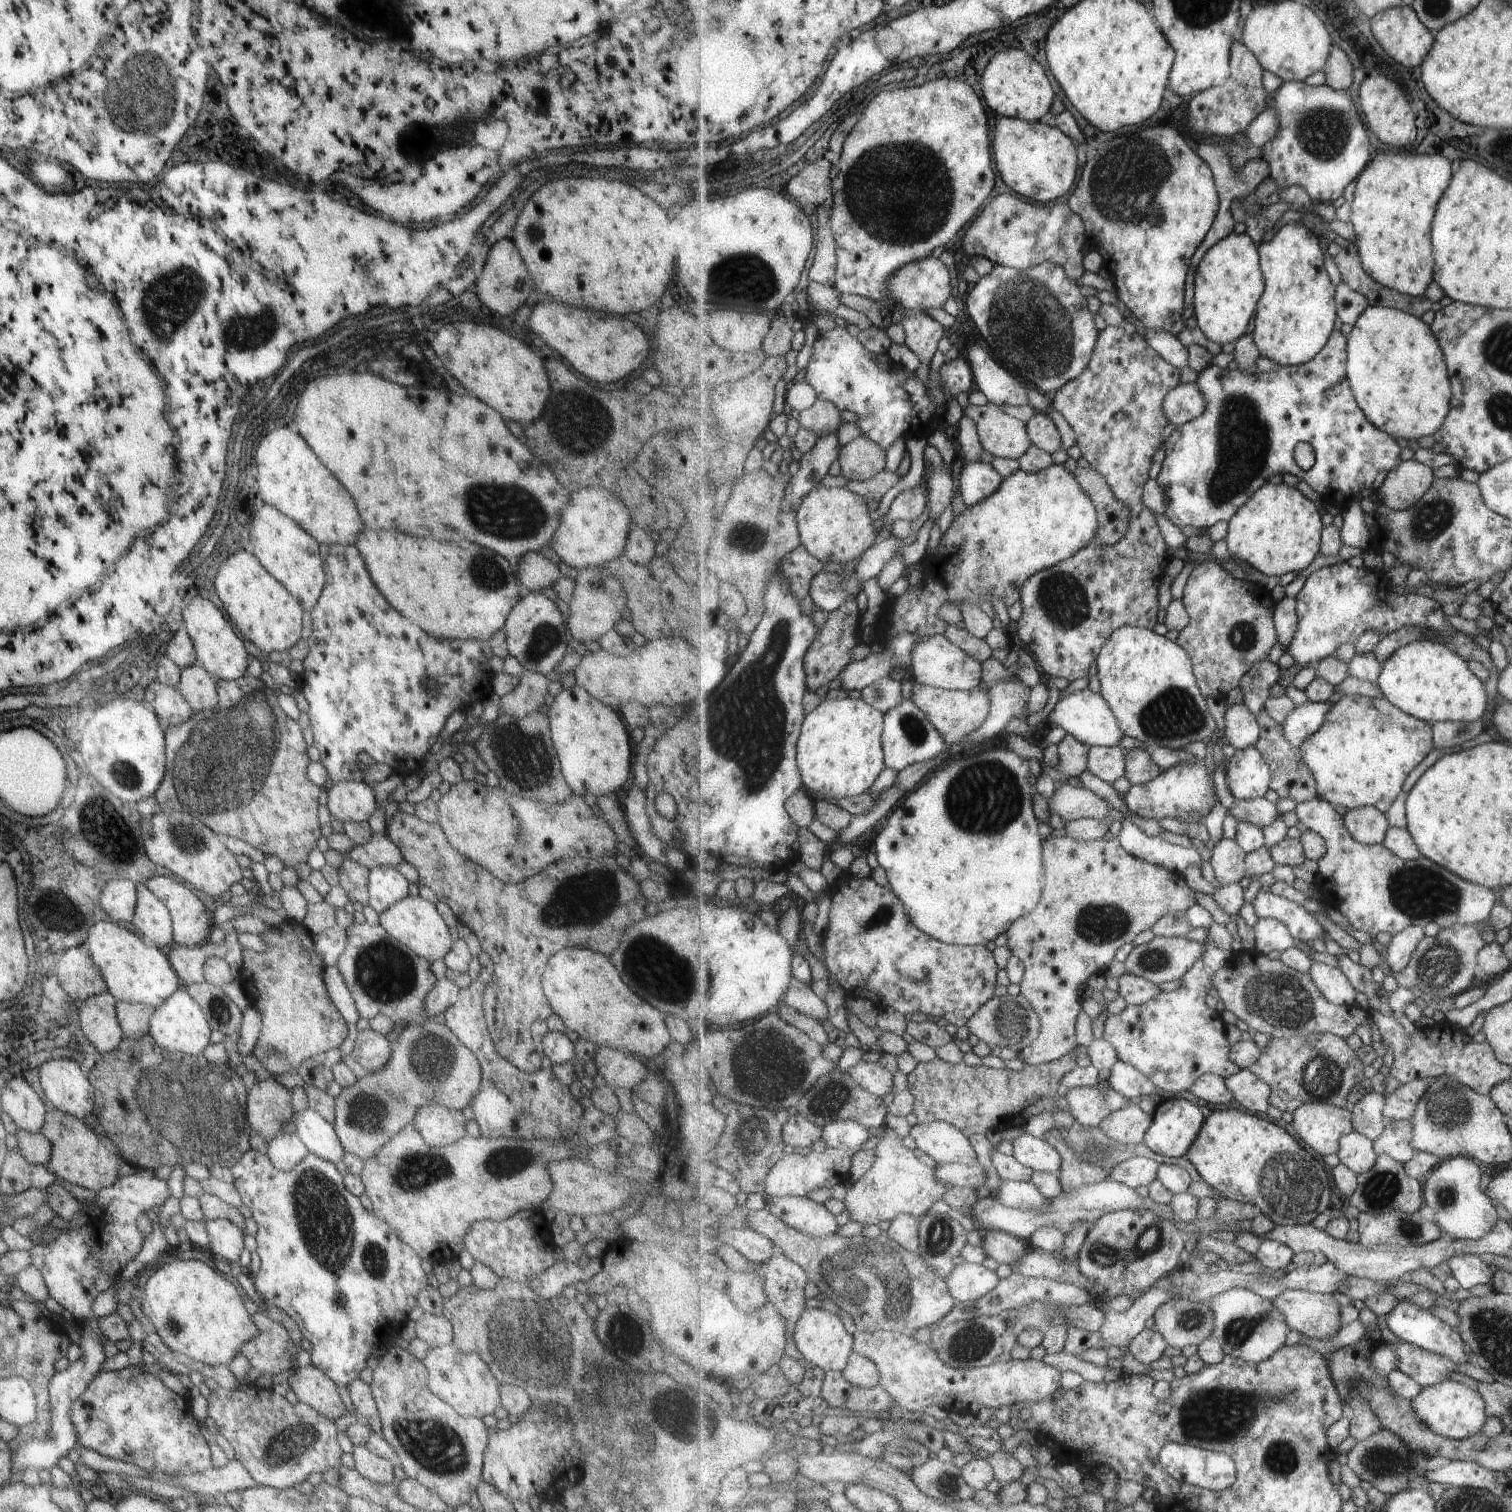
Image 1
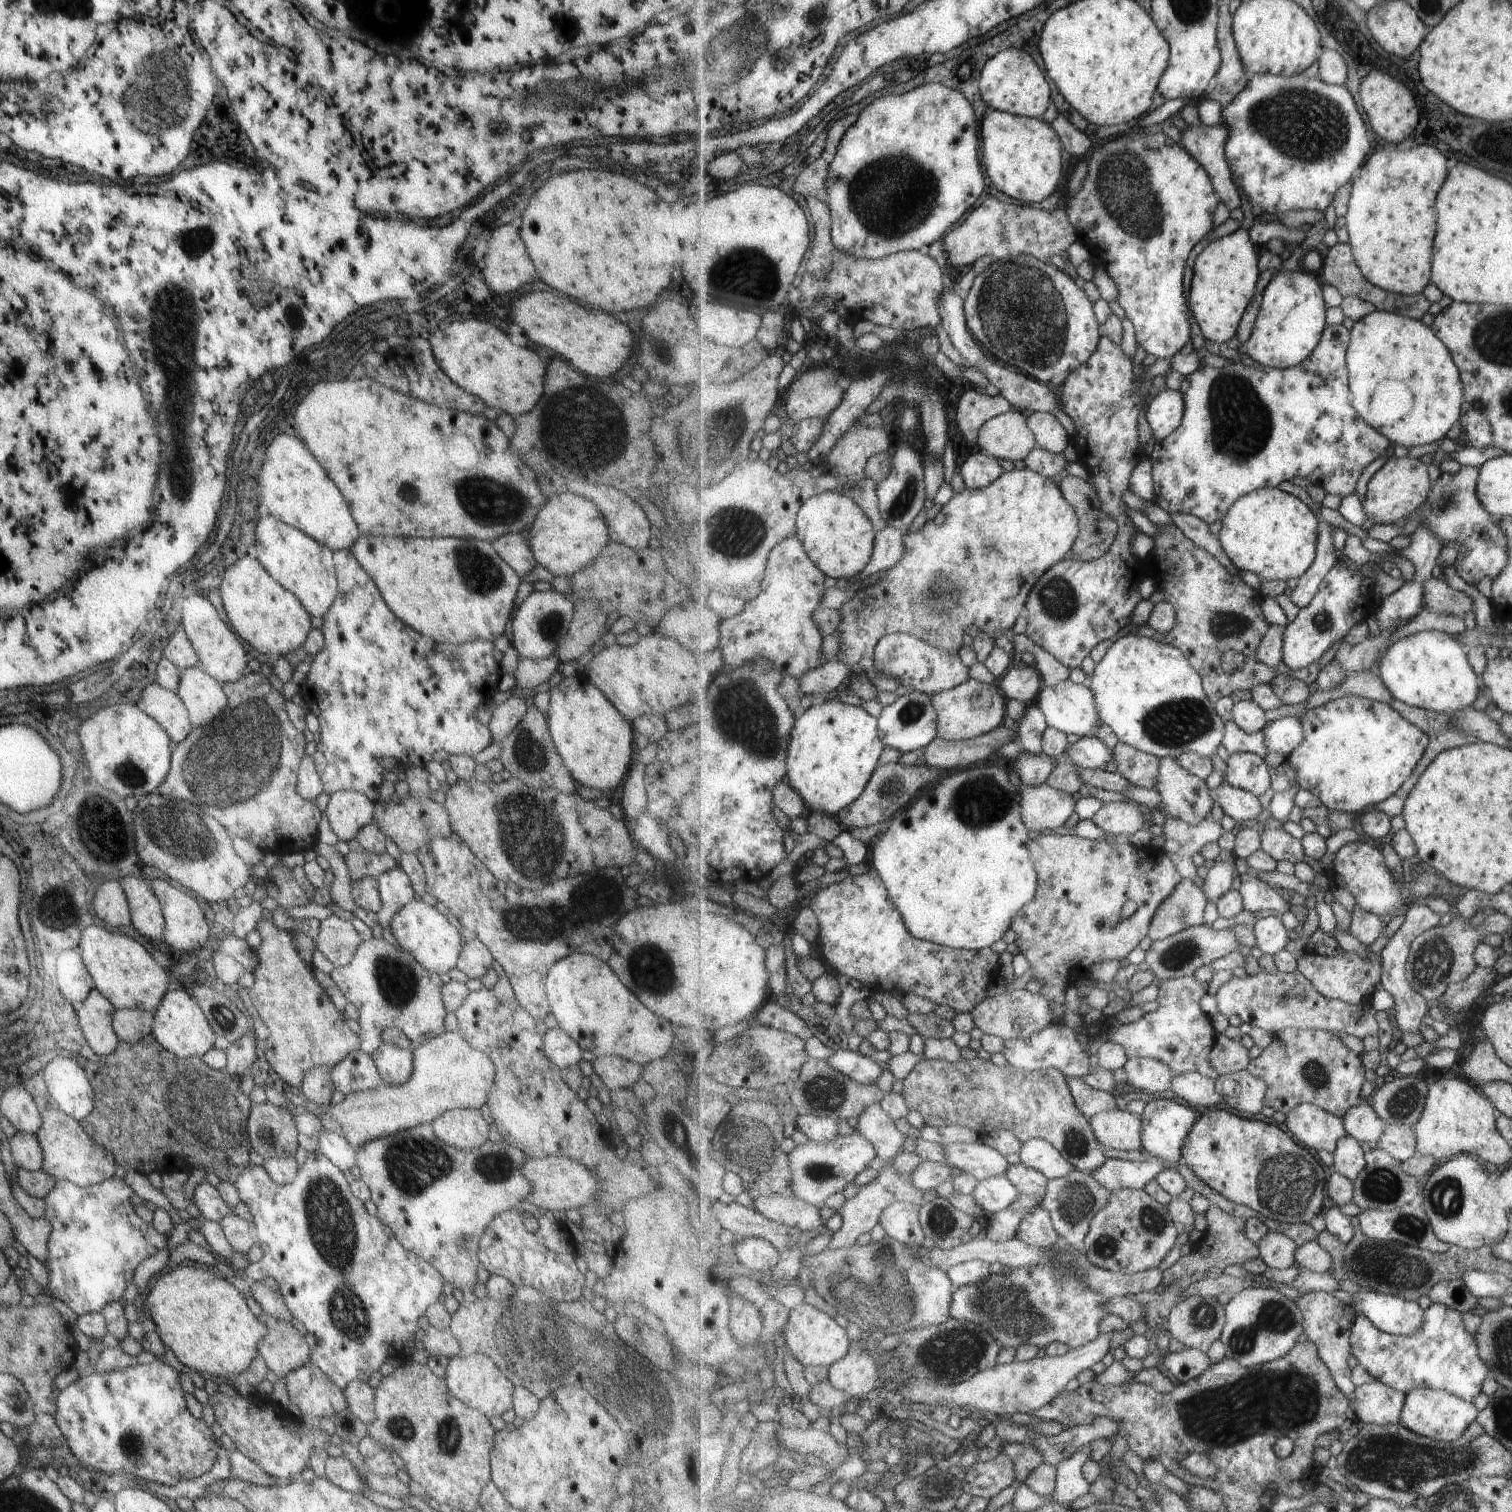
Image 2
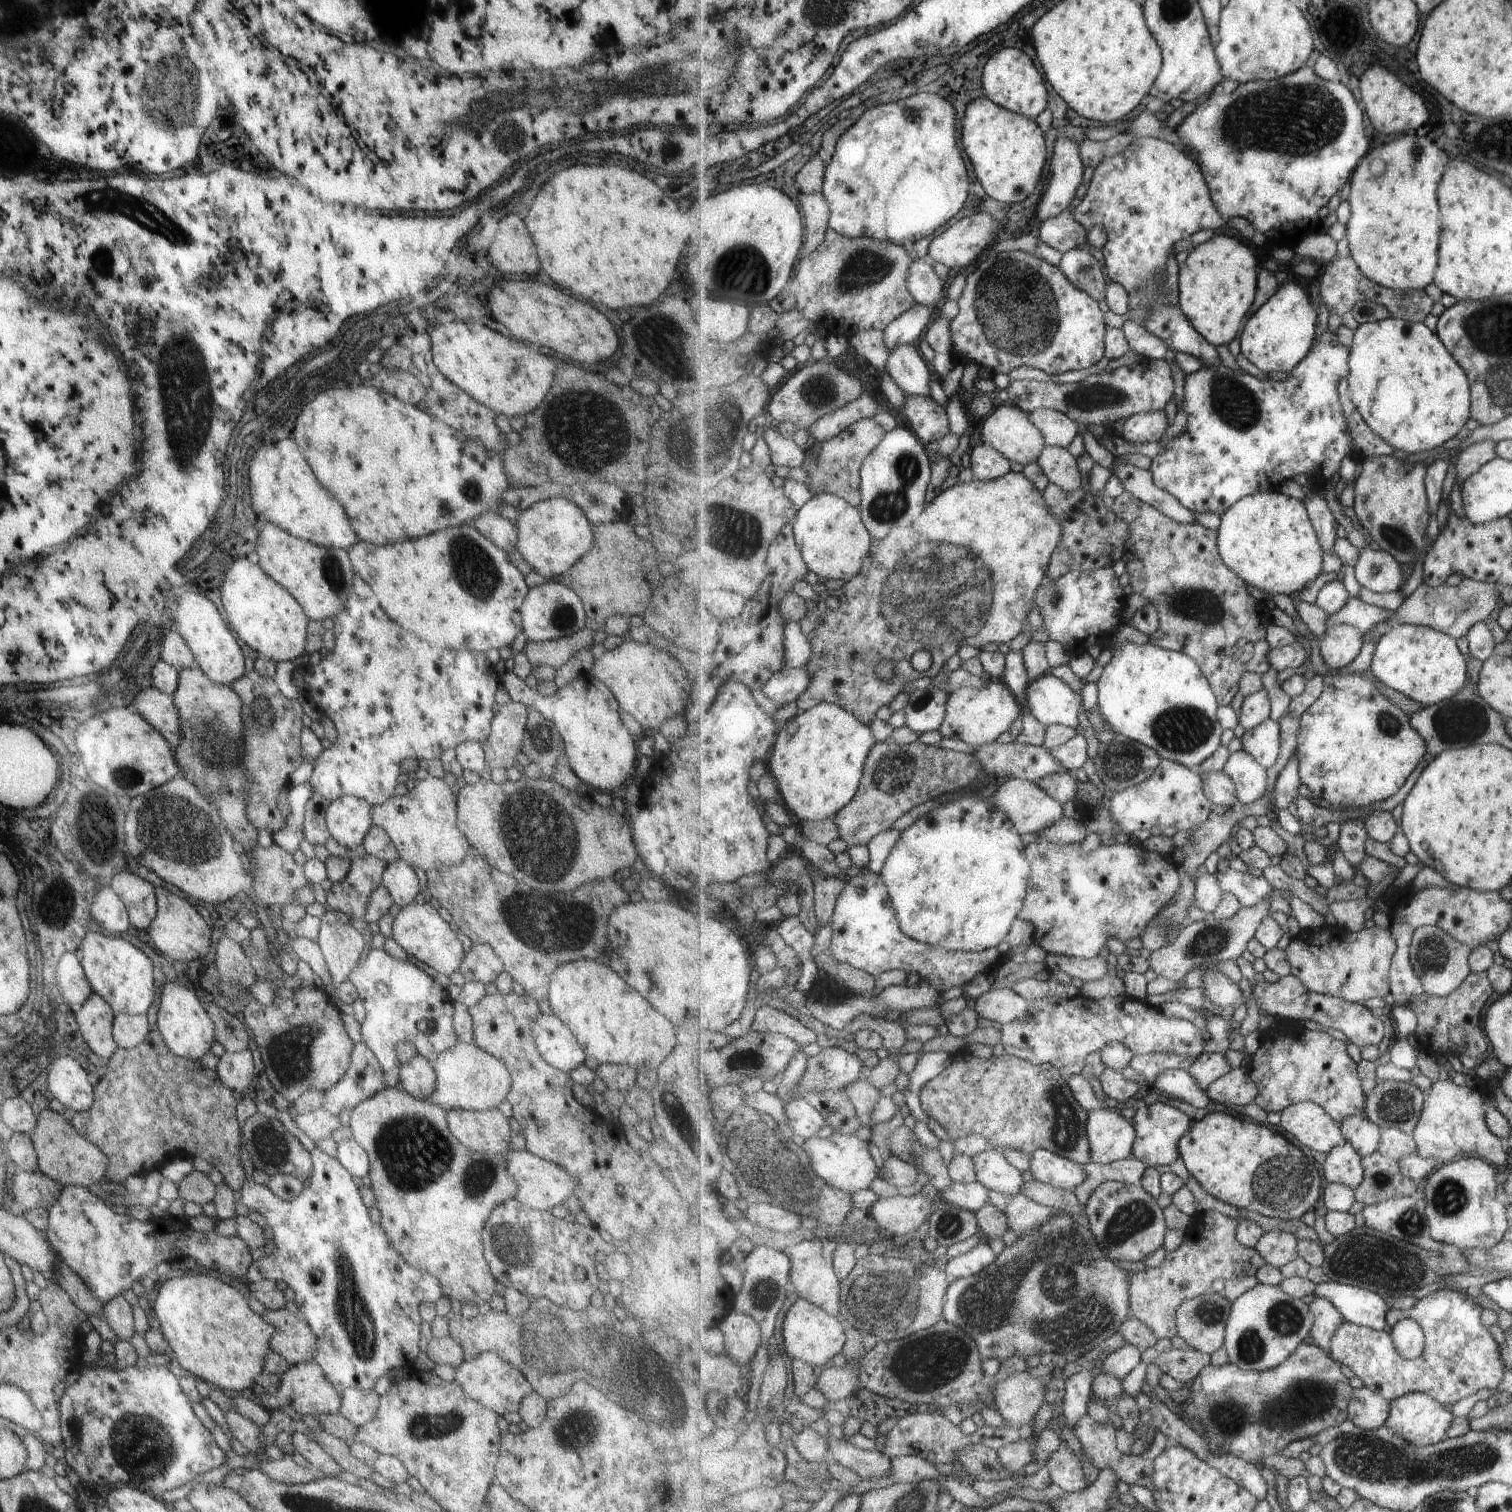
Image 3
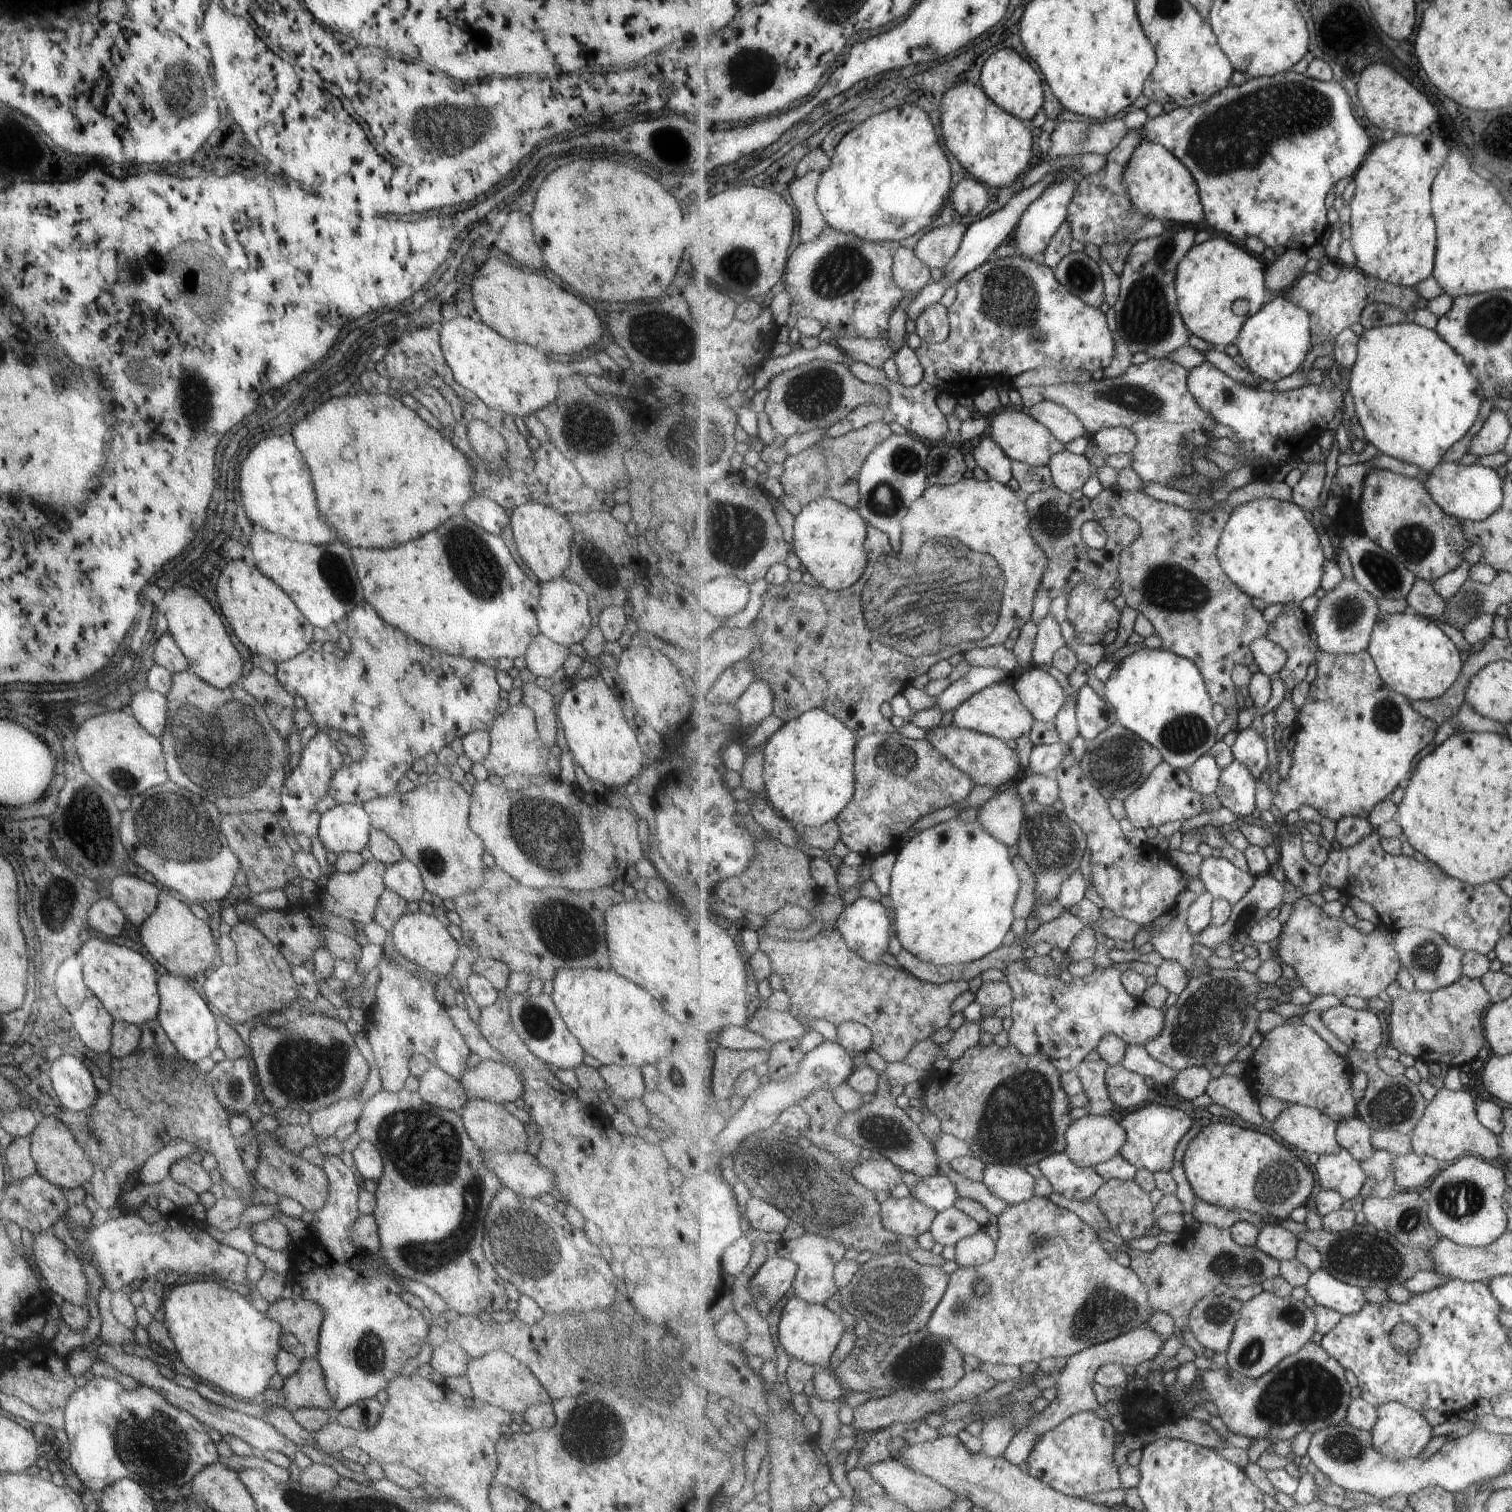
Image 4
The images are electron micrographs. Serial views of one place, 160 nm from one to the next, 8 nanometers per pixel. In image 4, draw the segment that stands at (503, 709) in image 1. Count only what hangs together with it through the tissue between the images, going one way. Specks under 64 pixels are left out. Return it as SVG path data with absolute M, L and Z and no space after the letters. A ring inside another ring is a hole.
M520 702L509 705L502 714L495 714L488 728L488 751L480 762L488 774L504 777L506 774L520 774L536 777L541 772L546 773L547 758L554 755L553 750L546 750L538 739L534 714L528 706Z

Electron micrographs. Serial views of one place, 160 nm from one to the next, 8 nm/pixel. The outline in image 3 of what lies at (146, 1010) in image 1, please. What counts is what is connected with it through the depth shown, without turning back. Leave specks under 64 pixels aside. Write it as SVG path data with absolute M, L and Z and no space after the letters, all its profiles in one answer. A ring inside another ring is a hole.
M114 1014L111 1034L115 1044L122 1049L128 1049L139 1044L151 1030L145 1015Z

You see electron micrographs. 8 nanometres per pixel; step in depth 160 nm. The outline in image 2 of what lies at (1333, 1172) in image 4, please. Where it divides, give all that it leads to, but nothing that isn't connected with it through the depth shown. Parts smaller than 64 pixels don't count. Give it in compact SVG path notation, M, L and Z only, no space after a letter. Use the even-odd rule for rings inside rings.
M1353 1136L1343 1138L1337 1144L1334 1153L1334 1161L1331 1166L1331 1172L1339 1172L1343 1176L1349 1176L1351 1180L1355 1181L1368 1166L1366 1160L1366 1153L1361 1142Z

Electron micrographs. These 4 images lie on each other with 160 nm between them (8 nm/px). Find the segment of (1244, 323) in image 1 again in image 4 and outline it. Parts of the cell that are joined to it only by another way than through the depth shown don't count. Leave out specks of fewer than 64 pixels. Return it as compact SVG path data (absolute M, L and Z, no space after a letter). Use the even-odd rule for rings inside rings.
M1220 234L1195 245L1178 264L1176 293L1186 327L1192 334L1220 348L1235 343L1249 318L1282 295L1267 290L1266 267L1259 256L1227 238L1221 238ZM1237 300L1248 302L1248 313L1235 314L1233 304Z

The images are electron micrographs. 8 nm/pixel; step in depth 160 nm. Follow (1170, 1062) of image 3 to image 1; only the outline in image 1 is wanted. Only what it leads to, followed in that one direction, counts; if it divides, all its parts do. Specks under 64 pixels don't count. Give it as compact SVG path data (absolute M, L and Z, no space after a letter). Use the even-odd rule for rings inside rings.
M1121 1060L1111 1069L1111 1075L1105 1085L1113 1087L1125 1098L1139 1098L1145 1094L1151 1096L1159 1090L1147 1074Z

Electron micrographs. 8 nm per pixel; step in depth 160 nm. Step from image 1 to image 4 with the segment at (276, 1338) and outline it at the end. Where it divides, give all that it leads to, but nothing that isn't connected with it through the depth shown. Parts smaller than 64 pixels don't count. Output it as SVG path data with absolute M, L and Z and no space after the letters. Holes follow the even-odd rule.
M281 1296L268 1304L264 1315L281 1327L280 1348L300 1359L314 1358L323 1311L300 1296Z

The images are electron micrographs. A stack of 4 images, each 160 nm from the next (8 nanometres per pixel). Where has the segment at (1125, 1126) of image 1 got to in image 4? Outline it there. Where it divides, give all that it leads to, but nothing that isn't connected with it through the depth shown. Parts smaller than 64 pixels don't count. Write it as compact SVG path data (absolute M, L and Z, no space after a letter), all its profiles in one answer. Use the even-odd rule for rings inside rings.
M1087 1114L1068 1128L1065 1138L1072 1161L1078 1167L1094 1167L1120 1154L1128 1132L1112 1117Z

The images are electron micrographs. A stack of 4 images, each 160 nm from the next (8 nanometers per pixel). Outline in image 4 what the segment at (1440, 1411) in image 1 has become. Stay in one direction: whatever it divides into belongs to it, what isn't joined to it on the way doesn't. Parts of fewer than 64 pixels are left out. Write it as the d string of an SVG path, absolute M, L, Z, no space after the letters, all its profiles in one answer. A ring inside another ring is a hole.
M1391 1401L1378 1408L1379 1418L1372 1428L1372 1441L1377 1451L1385 1458L1406 1461L1417 1455L1433 1438L1431 1424L1421 1416L1421 1412L1406 1407L1403 1403Z

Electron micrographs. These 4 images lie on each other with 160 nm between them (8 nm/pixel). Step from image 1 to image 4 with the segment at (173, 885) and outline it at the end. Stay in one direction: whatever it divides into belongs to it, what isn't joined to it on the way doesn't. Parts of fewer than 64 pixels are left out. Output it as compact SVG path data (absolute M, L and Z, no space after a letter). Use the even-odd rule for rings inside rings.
M158 891L153 912L139 925L139 940L159 966L178 977L193 977L193 974L203 972L212 964L215 956L216 945L209 933L208 924L195 917L188 904L166 891Z

